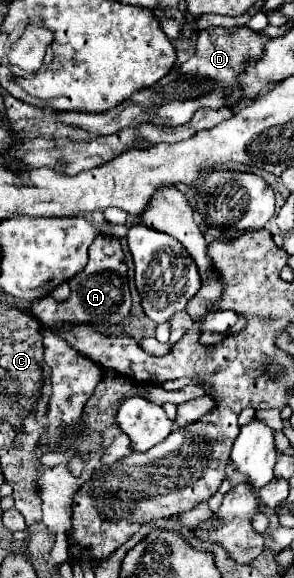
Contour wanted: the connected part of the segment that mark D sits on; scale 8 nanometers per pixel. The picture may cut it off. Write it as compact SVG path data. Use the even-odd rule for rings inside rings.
M204 28L198 32L196 54L168 72L162 80L154 86L142 88L134 92L126 102L114 106L106 112L60 112L54 114L56 122L66 126L76 126L86 132L94 132L100 136L116 134L130 124L150 122L156 126L180 126L182 122L190 120L190 116L200 108L220 108L226 104L226 98L238 98L238 80L236 76L242 74L248 56L262 56L262 44L268 42L268 36L262 36L250 28L226 30L226 28Z

